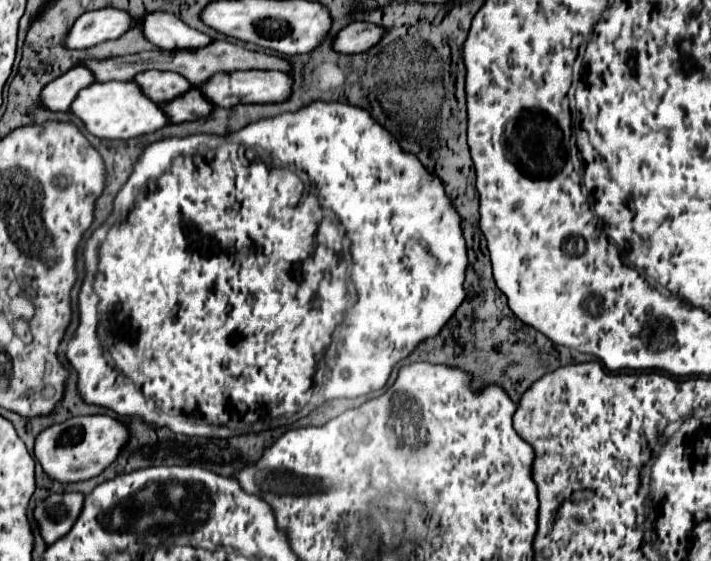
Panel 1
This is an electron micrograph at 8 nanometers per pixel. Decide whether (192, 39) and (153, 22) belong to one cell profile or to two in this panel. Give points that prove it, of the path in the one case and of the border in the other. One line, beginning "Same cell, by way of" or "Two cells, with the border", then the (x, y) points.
Same cell, by way of (173, 30)

